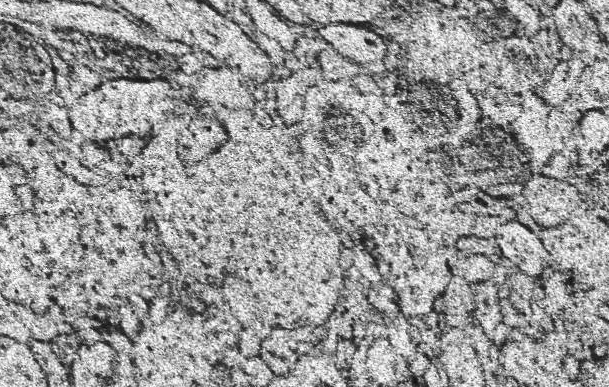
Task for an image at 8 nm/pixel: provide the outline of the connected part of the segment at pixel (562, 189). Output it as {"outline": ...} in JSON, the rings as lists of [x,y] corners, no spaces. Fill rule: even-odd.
{"outline":[[[529,175],[517,201],[539,227],[551,229],[569,217],[571,197],[577,197],[579,203],[577,191],[565,181],[545,175]]]}

